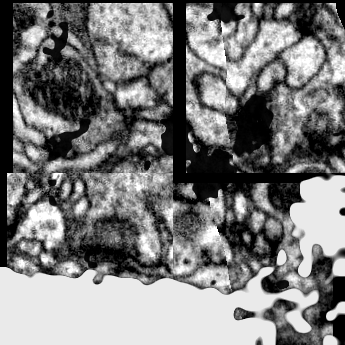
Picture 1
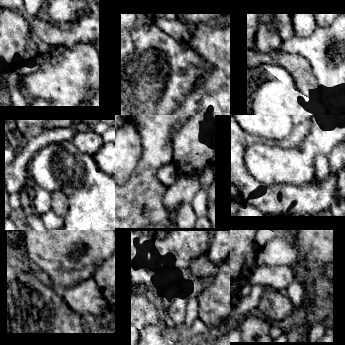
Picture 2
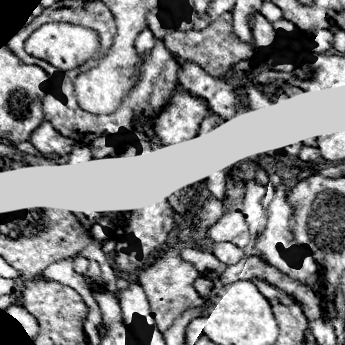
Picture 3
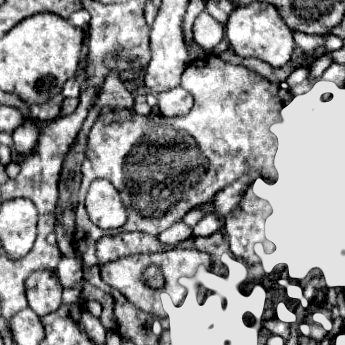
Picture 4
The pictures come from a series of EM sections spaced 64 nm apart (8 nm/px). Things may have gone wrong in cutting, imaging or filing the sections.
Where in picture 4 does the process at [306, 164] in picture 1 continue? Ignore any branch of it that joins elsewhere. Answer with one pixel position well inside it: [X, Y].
[43, 52]

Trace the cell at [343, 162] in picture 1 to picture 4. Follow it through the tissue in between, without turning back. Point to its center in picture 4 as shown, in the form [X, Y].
[26, 137]

